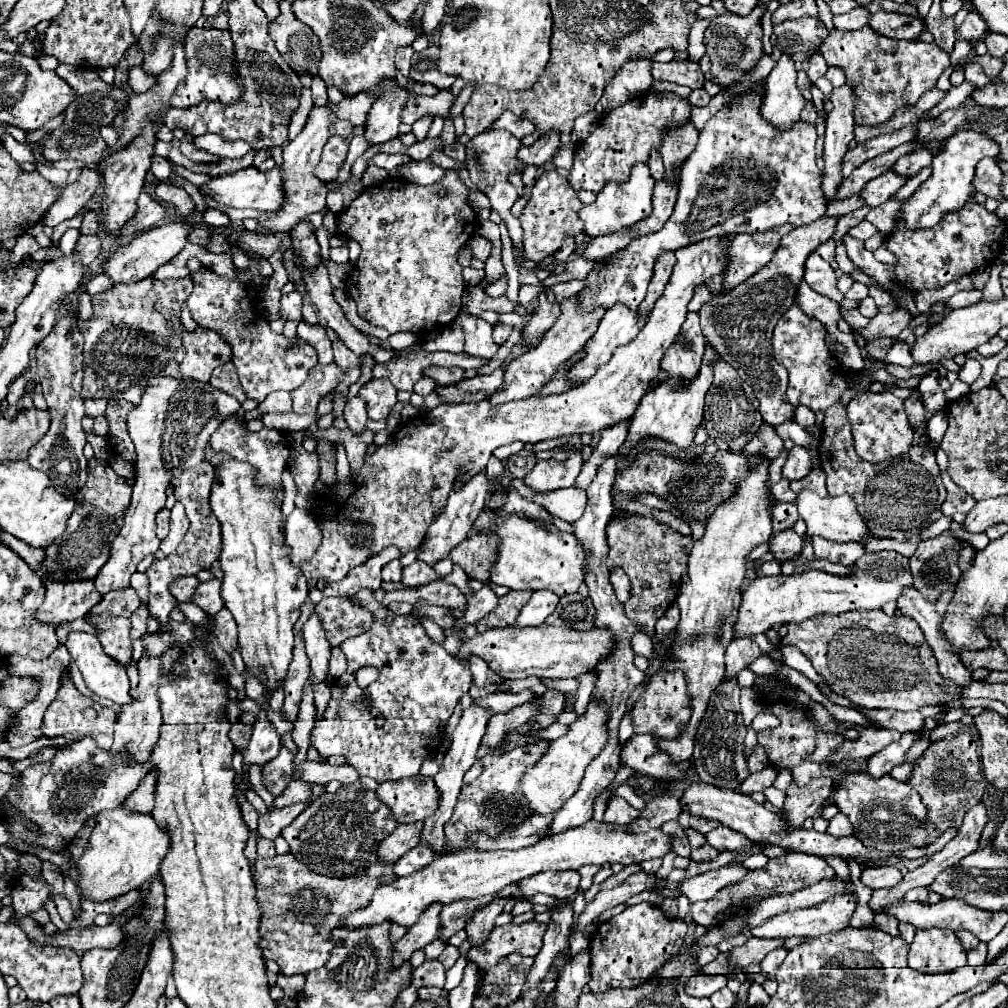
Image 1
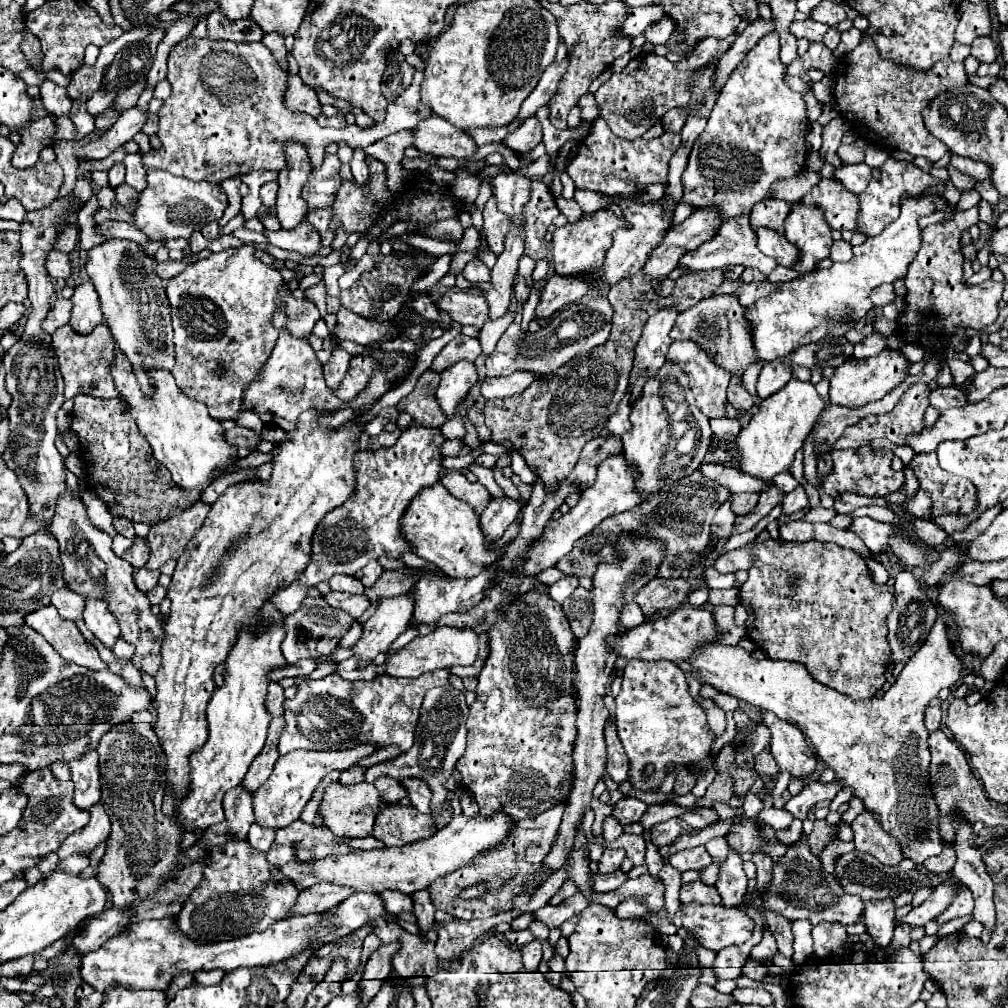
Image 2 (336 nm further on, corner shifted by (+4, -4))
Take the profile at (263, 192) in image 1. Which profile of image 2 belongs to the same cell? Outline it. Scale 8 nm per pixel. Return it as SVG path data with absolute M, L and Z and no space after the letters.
M148 169L148 185L140 193L136 211L132 213L132 225L140 229L150 241L162 241L184 237L190 239L194 231L200 231L206 223L222 219L226 209L226 193L220 185L208 181L188 181L168 171Z

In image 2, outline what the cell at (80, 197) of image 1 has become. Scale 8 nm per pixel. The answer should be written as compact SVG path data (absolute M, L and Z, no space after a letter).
M118 161L118 163L114 163L114 165L110 167L108 179L110 179L110 187L112 187L112 189L116 189L118 185L124 183L124 173L126 173L126 167L124 167L122 161Z

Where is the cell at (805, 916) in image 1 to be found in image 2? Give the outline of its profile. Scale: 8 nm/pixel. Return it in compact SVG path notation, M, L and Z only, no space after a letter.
M682 903L682 925L710 951L720 951L728 945L742 945L752 937L754 923L742 909L728 909L722 905Z

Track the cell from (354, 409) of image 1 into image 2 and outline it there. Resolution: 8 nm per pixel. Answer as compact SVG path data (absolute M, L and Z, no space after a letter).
M336 345L336 347L332 349L332 357L328 359L328 363L322 365L322 369L324 369L324 379L326 379L326 385L328 385L330 389L334 389L336 385L340 385L344 373L348 371L348 361L350 361L350 355L348 355L340 345Z

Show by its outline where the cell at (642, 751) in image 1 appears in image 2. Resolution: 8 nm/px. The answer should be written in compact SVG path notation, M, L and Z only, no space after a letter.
M730 851L728 859L720 865L720 879L716 883L716 889L722 897L722 905L742 909L746 885L748 885L748 879L742 869L742 859L736 851Z

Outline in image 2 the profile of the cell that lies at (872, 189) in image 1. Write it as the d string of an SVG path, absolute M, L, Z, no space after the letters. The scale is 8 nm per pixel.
M822 179L808 195L804 195L798 203L808 207L818 207L830 225L830 229L850 229L856 227L856 213L858 213L858 197L848 193L842 185L836 185L832 179Z

